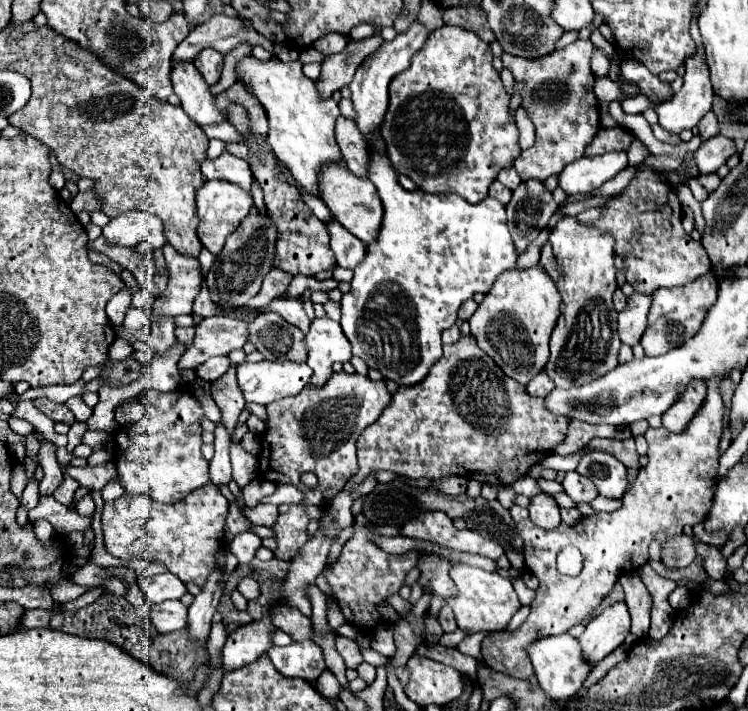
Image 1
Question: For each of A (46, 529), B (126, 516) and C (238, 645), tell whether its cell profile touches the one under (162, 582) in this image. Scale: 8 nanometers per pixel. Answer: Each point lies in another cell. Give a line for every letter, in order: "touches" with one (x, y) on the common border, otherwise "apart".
A: apart
B: touches (177, 576)
C: apart

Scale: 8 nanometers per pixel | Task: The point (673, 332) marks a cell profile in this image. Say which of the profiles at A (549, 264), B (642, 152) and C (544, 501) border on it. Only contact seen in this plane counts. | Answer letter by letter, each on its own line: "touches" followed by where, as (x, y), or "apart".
A: apart
B: apart
C: apart

